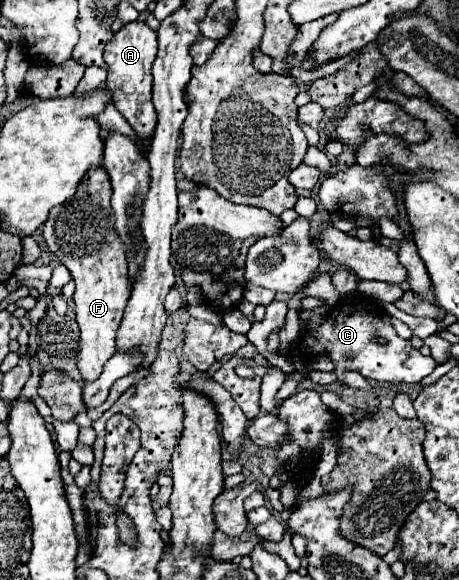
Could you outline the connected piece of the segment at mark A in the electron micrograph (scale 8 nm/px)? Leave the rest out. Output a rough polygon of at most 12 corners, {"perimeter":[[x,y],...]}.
{"perimeter":[[128,22],[104,50],[114,106],[140,138],[156,126],[156,32]]}

